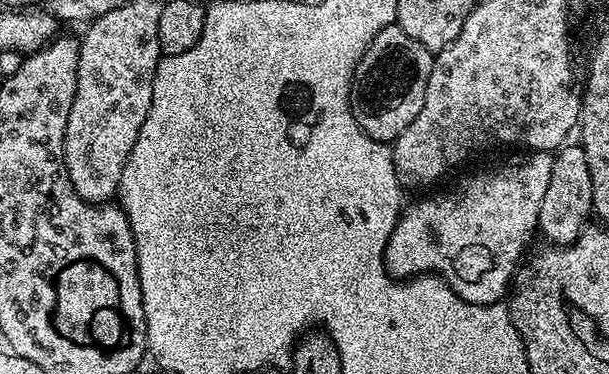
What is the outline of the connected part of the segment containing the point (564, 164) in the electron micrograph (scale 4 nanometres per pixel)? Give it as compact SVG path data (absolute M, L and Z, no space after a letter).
M566 144L553 154L551 181L539 204L537 230L546 243L554 246L570 246L590 225L593 214L591 196L591 168L587 168L587 156L579 144Z

